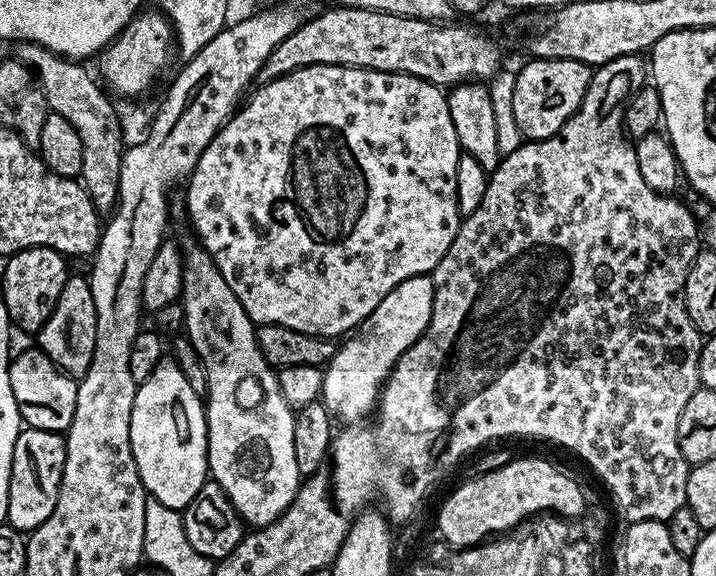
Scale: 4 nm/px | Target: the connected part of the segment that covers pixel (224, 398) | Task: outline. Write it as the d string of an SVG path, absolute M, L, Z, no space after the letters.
M183 249L184 326L206 370L208 470L245 525L265 528L292 504L302 477L294 462L294 409L282 398L278 378L256 341L257 325L226 286L206 249Z

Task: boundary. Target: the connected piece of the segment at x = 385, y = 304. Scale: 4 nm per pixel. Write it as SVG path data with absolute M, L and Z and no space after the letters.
M431 275L411 276L406 282L398 282L382 302L360 325L337 347L336 353L323 369L324 391L322 403L327 406L337 421L360 420L377 407L380 389L392 373L392 367L402 354L418 342L430 322L434 306L434 282Z

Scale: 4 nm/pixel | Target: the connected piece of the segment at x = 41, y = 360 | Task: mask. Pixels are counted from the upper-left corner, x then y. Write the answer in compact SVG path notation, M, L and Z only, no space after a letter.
M38 346L22 351L9 361L10 388L23 423L29 427L51 432L67 431L73 421L77 405L78 382L69 374L63 373L49 356Z

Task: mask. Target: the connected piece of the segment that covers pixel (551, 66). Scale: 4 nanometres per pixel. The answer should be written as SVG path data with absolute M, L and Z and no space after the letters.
M529 59L524 69L516 72L514 86L514 122L518 122L521 137L545 140L554 135L575 114L588 89L593 69L573 60Z

